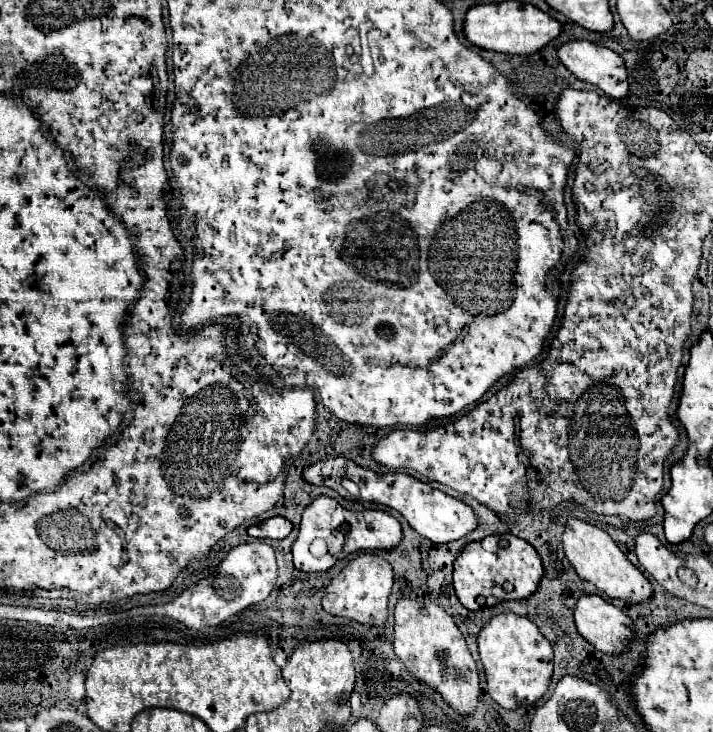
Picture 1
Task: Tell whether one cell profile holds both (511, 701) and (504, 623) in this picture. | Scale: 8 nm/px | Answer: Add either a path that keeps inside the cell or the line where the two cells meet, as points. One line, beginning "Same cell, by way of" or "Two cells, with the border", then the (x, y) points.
Same cell, by way of (509, 688)

